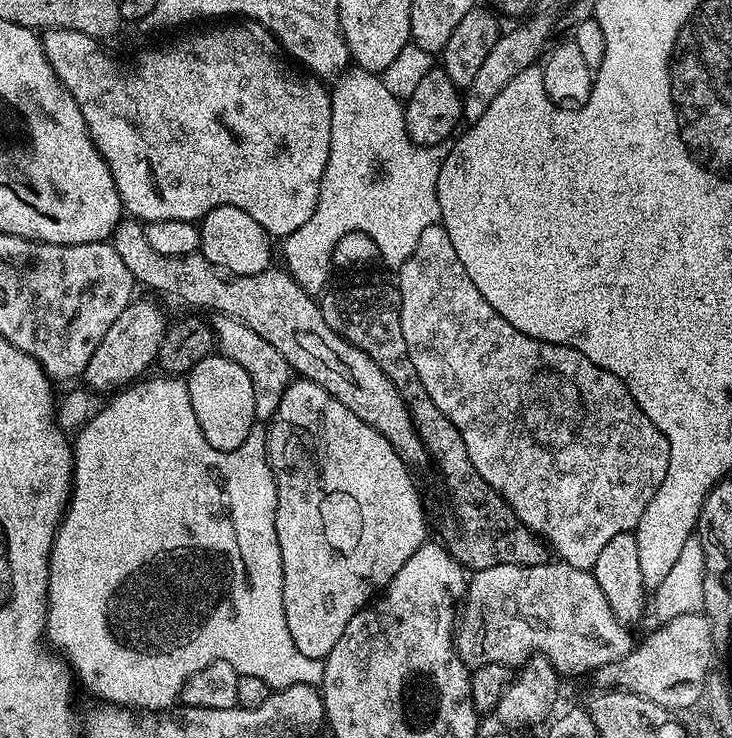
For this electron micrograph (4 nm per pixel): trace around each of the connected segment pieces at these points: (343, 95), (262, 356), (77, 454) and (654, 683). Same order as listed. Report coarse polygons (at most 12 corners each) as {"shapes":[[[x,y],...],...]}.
{"shapes":[[[383,79],[331,85],[318,206],[283,267],[320,294],[361,232],[392,270],[440,218],[447,143]],[[216,314],[219,355],[253,380],[257,421],[271,421],[291,366],[242,322]],[[141,379],[75,433],[46,640],[160,714],[288,668],[265,429]],[[678,614],[594,669],[669,710],[705,699],[711,623]]]}

